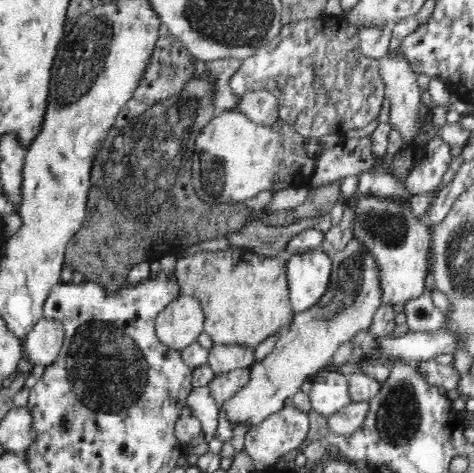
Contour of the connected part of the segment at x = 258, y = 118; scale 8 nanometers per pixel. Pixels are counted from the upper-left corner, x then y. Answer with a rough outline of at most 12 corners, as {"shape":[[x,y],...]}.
{"shape":[[264,89],[243,94],[235,109],[255,123],[278,118],[276,97]]}

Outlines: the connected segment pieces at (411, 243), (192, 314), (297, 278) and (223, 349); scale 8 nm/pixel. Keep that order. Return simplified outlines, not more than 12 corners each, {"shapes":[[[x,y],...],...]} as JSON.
{"shapes":[[[359,196],[355,235],[383,267],[382,302],[428,292],[431,230],[406,200]],[[179,294],[153,326],[182,351],[205,331],[198,298]],[[321,250],[288,258],[296,314],[328,293],[333,261]],[[214,345],[207,365],[215,377],[251,367],[254,351]]]}

